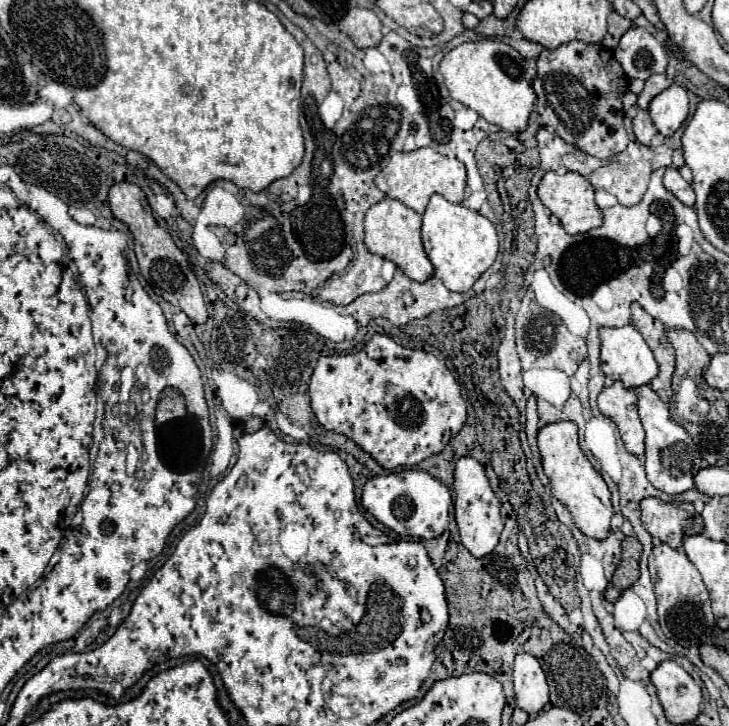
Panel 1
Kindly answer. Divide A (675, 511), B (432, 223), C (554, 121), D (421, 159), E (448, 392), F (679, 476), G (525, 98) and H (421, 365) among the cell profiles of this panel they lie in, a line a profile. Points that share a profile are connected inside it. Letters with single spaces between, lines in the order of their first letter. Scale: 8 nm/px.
A
B
C
D
E H
F
G

